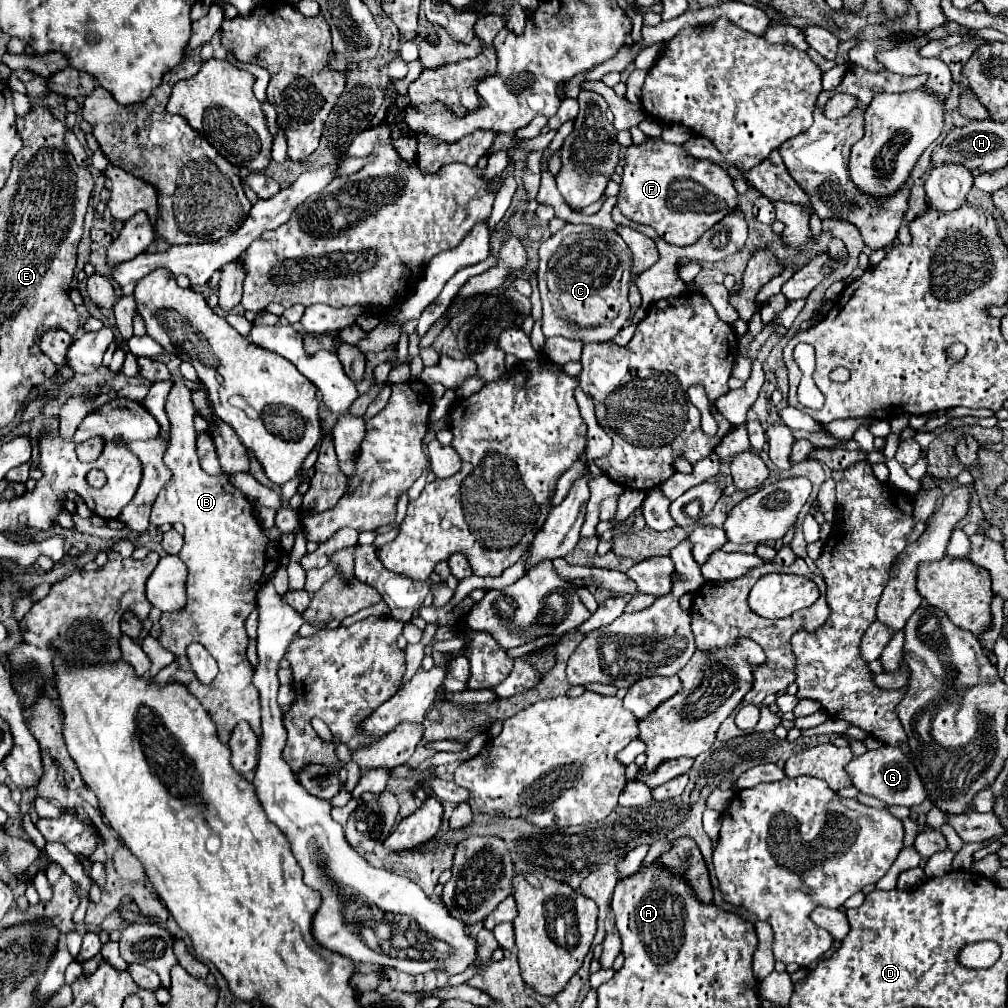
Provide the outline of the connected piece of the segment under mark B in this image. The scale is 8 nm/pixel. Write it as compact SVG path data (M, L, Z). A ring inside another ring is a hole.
M176 376L164 406L170 420L170 442L164 452L164 464L172 470L172 478L158 494L150 514L150 523L156 527L171 520L180 520L184 524L184 546L178 556L188 566L186 608L174 614L162 614L160 620L160 644L168 648L176 660L158 672L154 682L158 686L168 682L186 686L214 720L218 740L226 744L228 732L232 732L240 720L246 720L260 736L258 690L252 686L254 668L246 658L248 634L244 630L244 620L256 604L258 588L272 578L278 568L278 534L282 532L278 528L260 528L254 516L254 504L250 504L242 492L228 482L226 474L204 474L196 454L196 408L190 396L192 392L186 388L184 378ZM190 642L202 642L220 668L216 680L208 686L200 684L188 666L186 646Z

